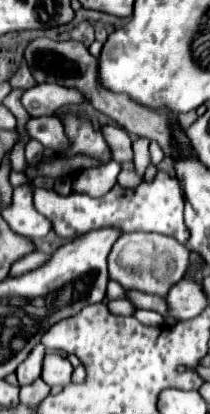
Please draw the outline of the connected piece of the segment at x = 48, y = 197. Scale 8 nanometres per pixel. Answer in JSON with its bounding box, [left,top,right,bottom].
[32,170,190,244]

